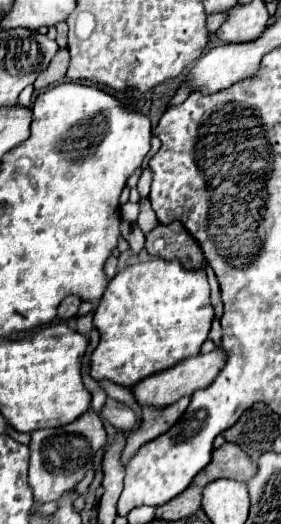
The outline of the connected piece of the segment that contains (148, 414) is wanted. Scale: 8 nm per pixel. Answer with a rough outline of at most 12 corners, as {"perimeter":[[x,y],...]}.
{"perimeter":[[183,397],[165,409],[143,409],[143,423],[127,439],[123,463],[163,435],[189,405]]}

